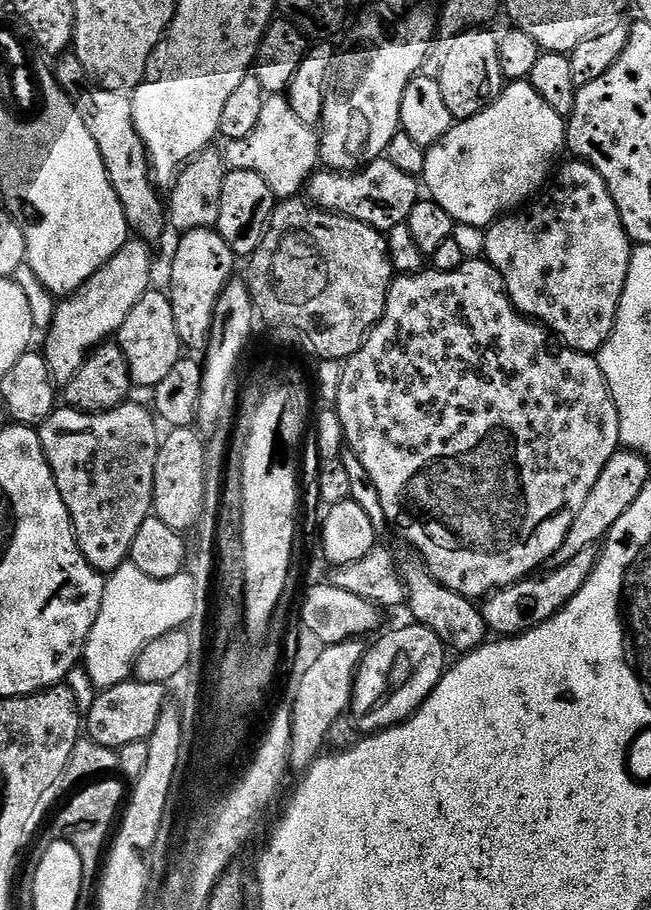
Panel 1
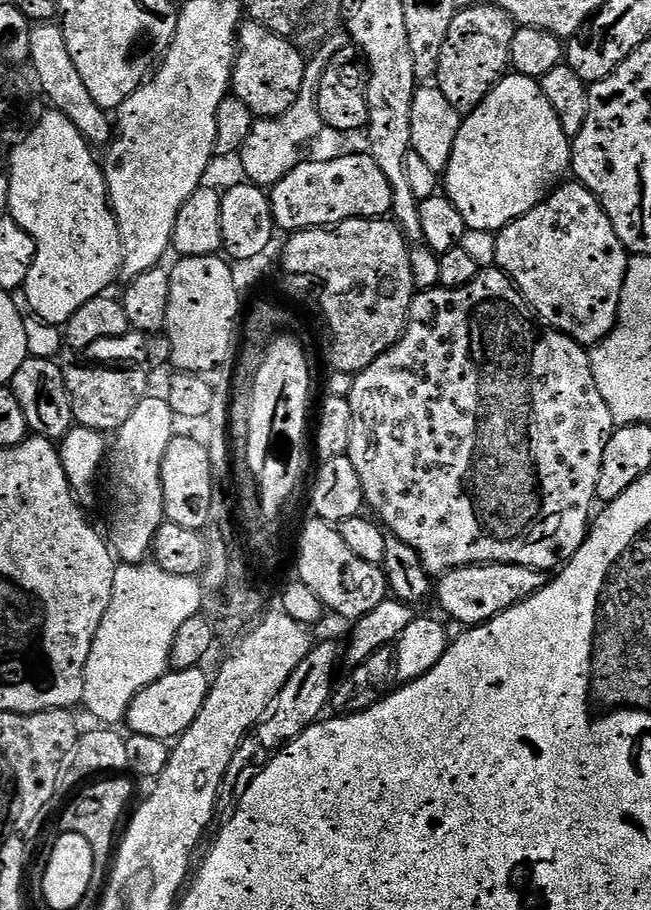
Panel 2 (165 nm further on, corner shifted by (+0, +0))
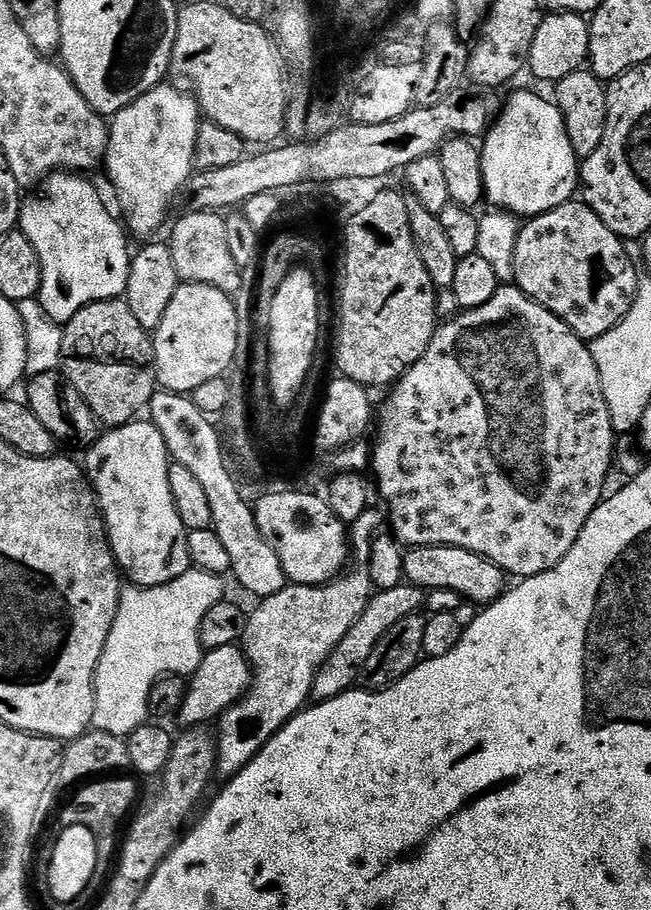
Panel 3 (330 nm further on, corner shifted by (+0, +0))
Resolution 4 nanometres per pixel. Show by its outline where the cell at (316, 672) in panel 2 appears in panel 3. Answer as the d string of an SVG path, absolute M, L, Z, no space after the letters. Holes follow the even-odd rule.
M401 584L398 587L385 588L369 597L366 610L359 615L346 636L331 652L330 658L316 672L315 682L312 684L310 698L315 703L332 700L343 692L349 691L355 684L355 680L361 677L366 662L373 653L378 639L390 630L391 626L403 617L415 615L425 605L426 592L423 588L409 584Z

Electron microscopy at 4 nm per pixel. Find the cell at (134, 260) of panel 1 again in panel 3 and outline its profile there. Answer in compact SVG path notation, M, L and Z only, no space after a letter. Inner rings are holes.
M168 82L161 83L111 117L108 153L104 156L103 167L108 168L108 180L116 187L116 200L124 211L123 223L133 237L155 237L152 235L163 226L168 216L168 207L174 204L181 186L194 175L196 139L202 123L202 113L195 95L185 92L171 88Z

